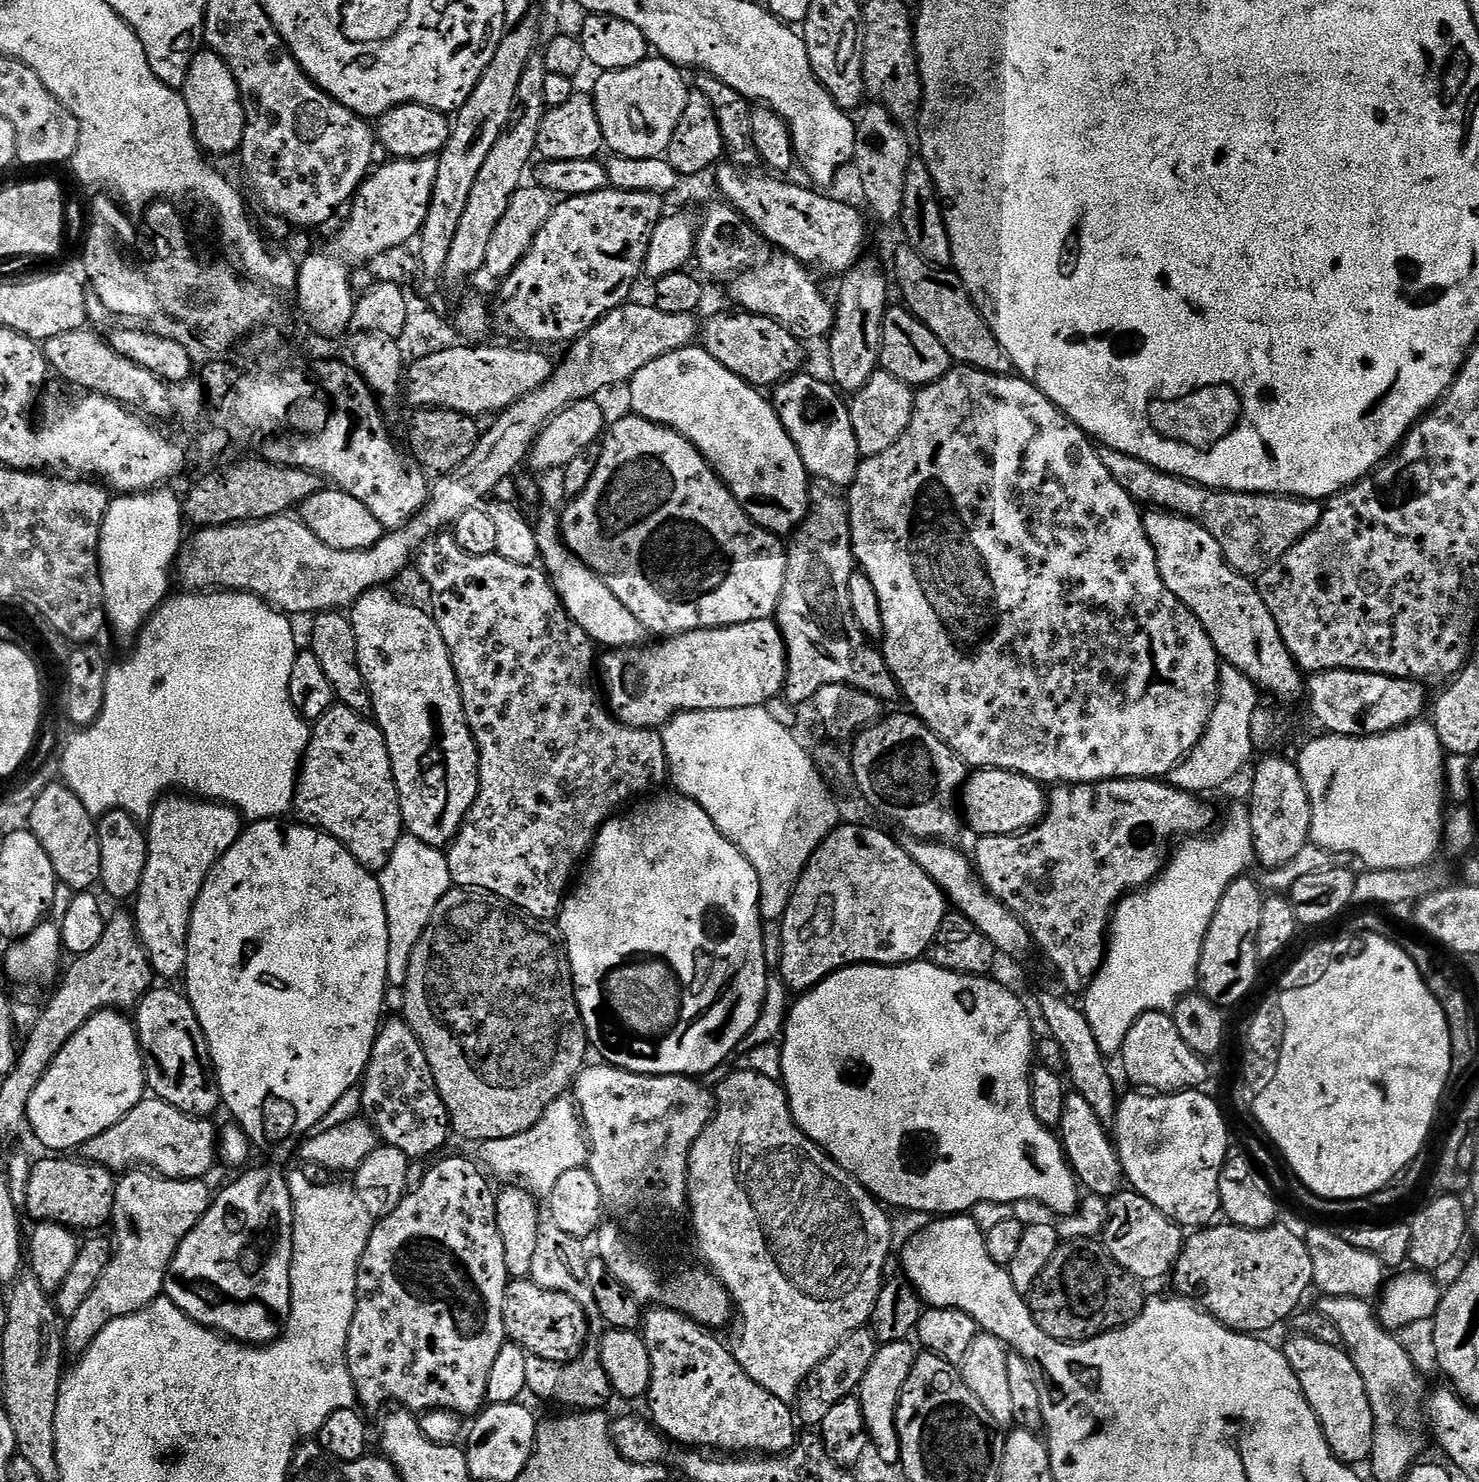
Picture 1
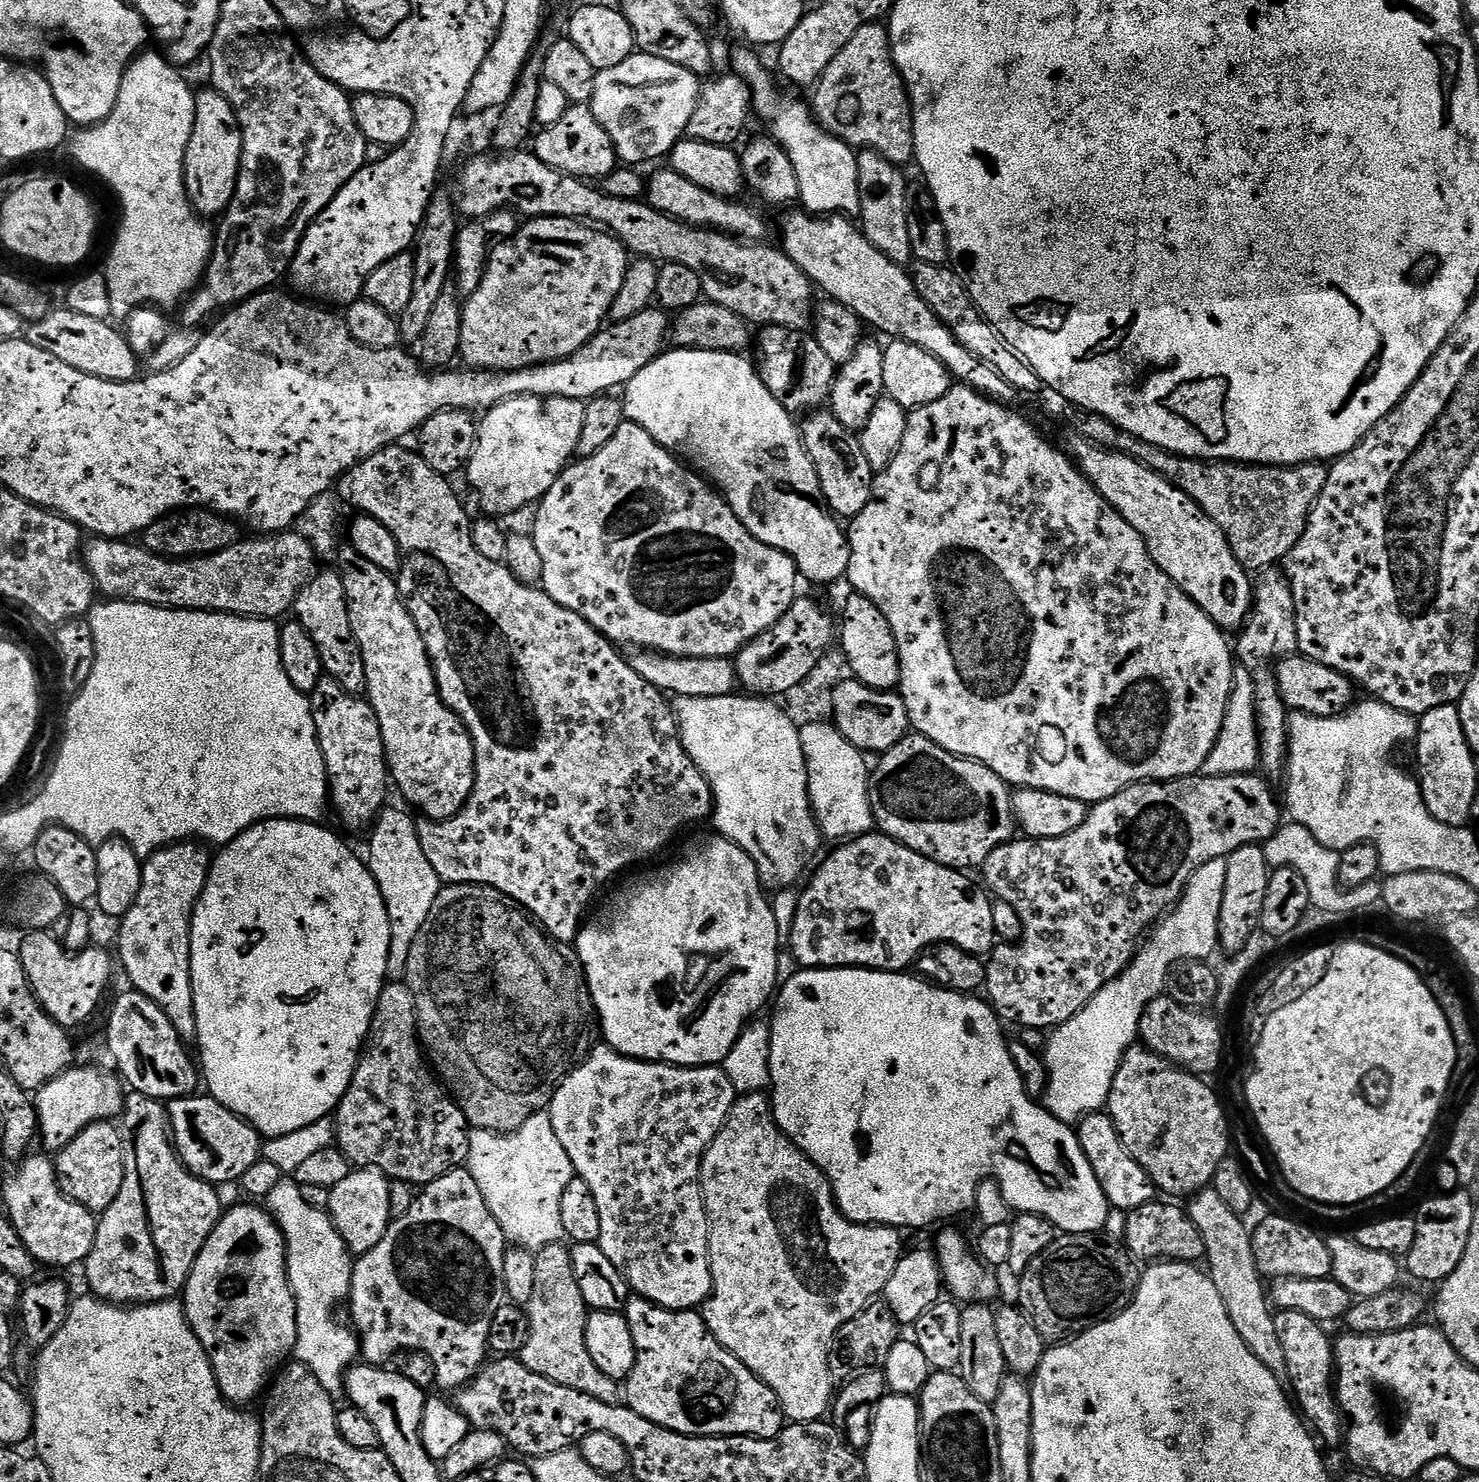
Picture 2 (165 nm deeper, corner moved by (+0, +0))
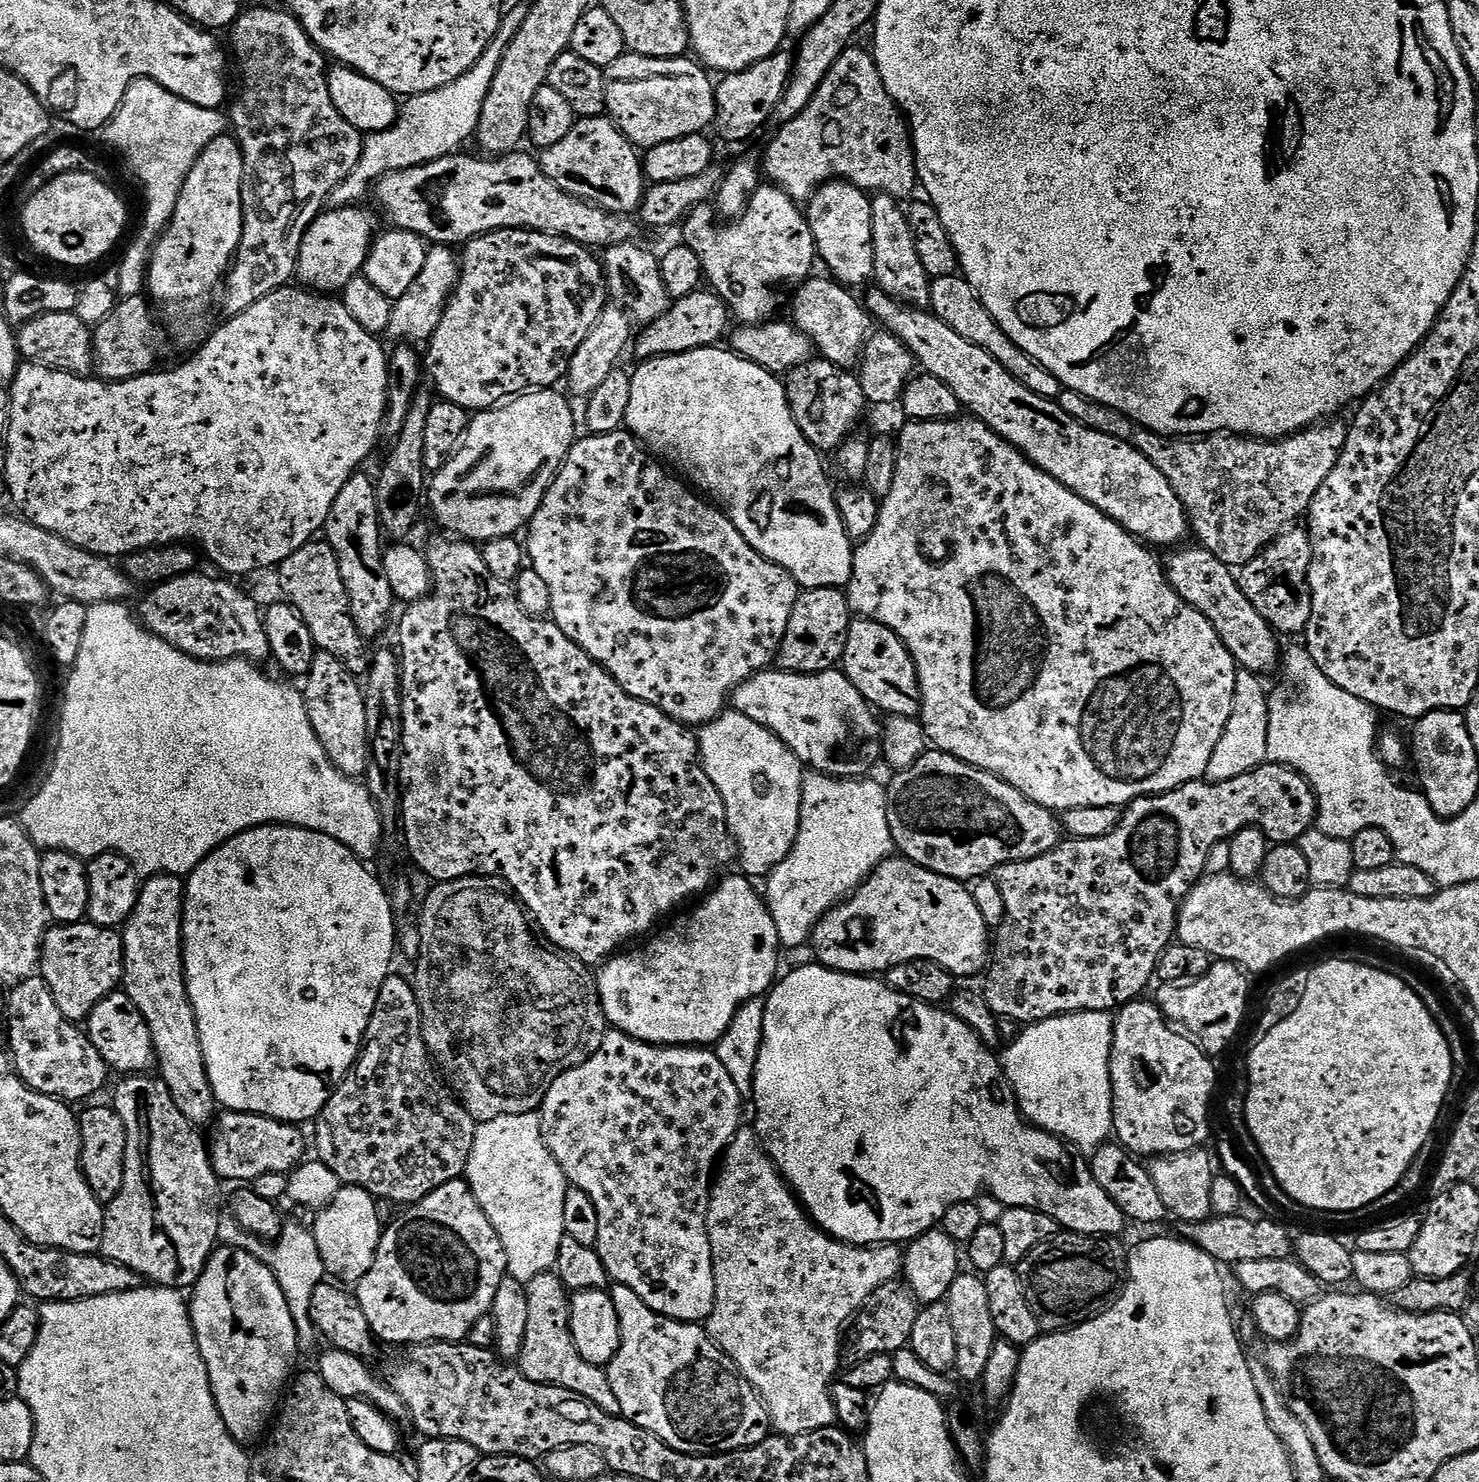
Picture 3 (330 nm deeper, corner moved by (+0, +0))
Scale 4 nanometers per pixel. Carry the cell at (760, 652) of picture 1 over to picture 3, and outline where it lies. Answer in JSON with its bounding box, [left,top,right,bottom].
[775,588,853,672]

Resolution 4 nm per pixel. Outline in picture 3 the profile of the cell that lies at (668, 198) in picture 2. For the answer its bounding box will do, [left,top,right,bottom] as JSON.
[682,186,818,324]

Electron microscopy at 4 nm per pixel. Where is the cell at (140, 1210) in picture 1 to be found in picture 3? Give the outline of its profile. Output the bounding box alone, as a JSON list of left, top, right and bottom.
[100,1074,222,1290]

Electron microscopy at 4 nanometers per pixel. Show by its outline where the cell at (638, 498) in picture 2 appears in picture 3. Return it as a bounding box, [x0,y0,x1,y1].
[526,430,802,726]

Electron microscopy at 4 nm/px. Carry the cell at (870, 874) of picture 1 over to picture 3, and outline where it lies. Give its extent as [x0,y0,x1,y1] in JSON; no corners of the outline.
[810,854,990,977]

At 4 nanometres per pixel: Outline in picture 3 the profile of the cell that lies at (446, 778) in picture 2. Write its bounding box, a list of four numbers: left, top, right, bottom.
[322,470,394,638]

